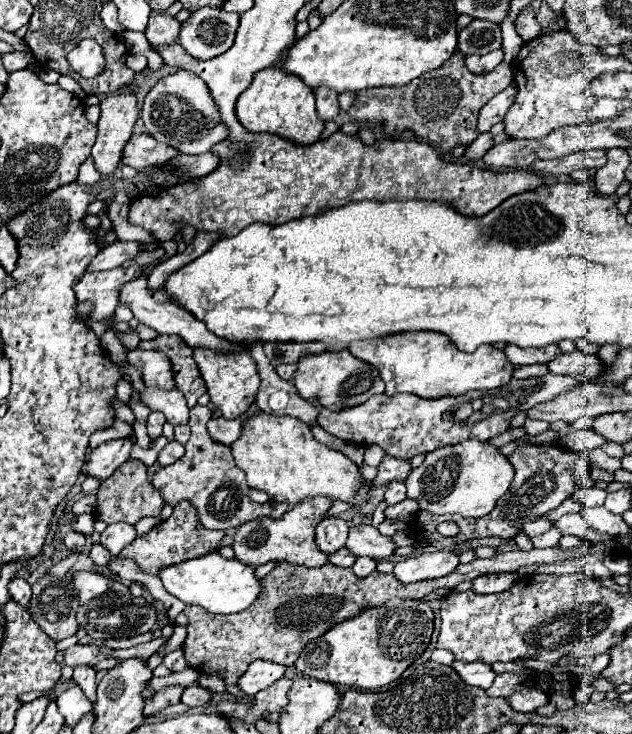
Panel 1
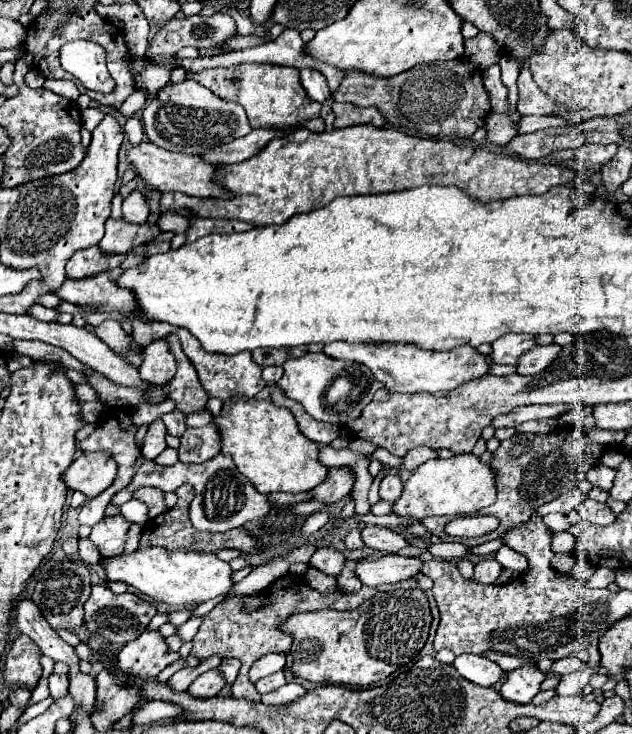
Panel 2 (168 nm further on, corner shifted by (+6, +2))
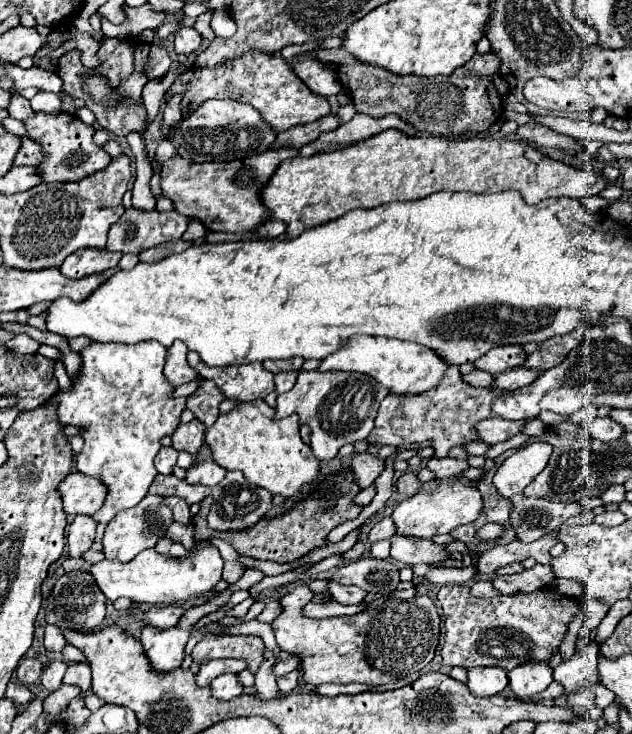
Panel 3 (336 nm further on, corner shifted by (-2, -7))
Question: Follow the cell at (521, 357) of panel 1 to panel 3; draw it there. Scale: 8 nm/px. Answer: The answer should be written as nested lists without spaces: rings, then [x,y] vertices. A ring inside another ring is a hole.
[[[497,346],[497,348],[491,348],[491,352],[487,352],[485,356],[481,356],[479,360],[473,362],[473,366],[477,370],[483,370],[483,372],[489,372],[489,374],[501,374],[505,370],[511,370],[511,368],[517,368],[523,364],[523,360],[527,358],[527,354],[523,352],[521,346]]]

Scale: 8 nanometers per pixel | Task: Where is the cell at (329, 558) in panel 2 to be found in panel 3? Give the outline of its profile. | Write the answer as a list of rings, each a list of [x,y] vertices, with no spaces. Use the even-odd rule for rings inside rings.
[[[329,582],[329,590],[331,590],[331,598],[339,604],[361,604],[367,596],[363,588],[343,588],[341,584],[331,584],[331,582]]]

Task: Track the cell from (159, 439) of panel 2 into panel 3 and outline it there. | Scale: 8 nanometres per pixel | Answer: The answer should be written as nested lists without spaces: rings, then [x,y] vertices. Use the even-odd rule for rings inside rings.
[[[161,448],[157,458],[155,458],[155,466],[159,470],[159,474],[171,474],[177,462],[177,452],[175,448]]]

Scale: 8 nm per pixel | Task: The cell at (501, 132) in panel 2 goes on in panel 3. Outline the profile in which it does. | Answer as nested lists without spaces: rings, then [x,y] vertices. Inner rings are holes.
[[[534,122],[519,126],[517,134],[525,142],[529,140],[529,144],[535,146],[535,148],[561,148],[561,150],[571,150],[575,154],[585,150],[583,144],[573,140],[571,136],[559,134],[559,132],[551,130],[551,128],[545,128],[545,126]]]

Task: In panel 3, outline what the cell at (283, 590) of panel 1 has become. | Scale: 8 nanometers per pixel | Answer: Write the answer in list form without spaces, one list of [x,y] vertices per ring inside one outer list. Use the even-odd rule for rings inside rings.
[[[207,636],[191,652],[193,660],[201,664],[213,658],[243,658],[249,662],[249,670],[257,674],[263,662],[263,640],[259,636]]]

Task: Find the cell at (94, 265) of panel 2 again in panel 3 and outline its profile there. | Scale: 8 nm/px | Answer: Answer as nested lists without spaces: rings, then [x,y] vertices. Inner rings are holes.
[[[81,248],[67,256],[67,260],[61,264],[61,272],[67,278],[83,278],[95,272],[103,272],[115,268],[121,260],[121,252],[109,252],[109,250],[97,248]]]

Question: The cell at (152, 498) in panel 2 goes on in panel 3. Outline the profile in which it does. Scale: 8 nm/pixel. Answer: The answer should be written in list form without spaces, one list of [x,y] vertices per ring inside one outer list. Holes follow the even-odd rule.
[[[169,496],[165,498],[167,500],[167,506],[173,510],[173,516],[177,522],[181,524],[189,524],[193,520],[191,512],[189,512],[189,504],[183,500],[183,498],[177,498],[177,496]]]

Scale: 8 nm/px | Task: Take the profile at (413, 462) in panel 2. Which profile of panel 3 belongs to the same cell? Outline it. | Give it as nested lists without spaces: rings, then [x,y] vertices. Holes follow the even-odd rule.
[[[431,458],[427,462],[427,468],[433,470],[437,474],[437,478],[449,478],[449,476],[457,476],[459,472],[463,472],[465,468],[469,468],[467,460],[459,460],[459,458]]]

